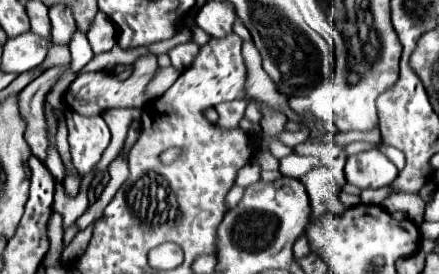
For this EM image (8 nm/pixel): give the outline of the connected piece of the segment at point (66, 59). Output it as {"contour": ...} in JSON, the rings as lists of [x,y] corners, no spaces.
{"contour":[[[51,46],[49,48],[49,54],[47,54],[47,60],[43,62],[41,70],[49,70],[53,66],[65,66],[65,64],[71,64],[71,54],[69,54],[69,48],[67,46]]]}

